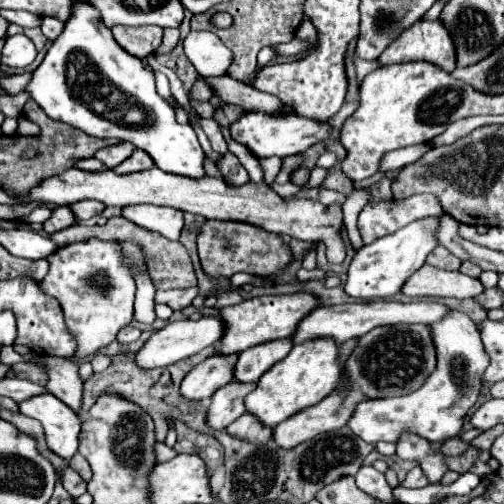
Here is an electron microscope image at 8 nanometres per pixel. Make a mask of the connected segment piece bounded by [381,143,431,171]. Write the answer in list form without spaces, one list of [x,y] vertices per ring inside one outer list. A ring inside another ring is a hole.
[[[423,143],[423,145],[413,145],[413,147],[405,147],[405,149],[397,149],[397,151],[391,151],[383,157],[381,161],[381,171],[397,171],[401,169],[403,165],[411,163],[411,161],[417,161],[425,151],[429,151],[431,145],[429,143]]]

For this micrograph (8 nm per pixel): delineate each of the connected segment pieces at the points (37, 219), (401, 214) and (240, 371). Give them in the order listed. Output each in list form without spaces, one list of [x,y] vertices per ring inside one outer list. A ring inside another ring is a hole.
[[[37,207],[37,209],[33,209],[33,213],[29,213],[27,217],[21,217],[21,219],[17,219],[15,223],[43,223],[43,219],[49,219],[49,213],[51,213],[51,209],[49,207]]]
[[[413,195],[409,199],[397,201],[383,201],[377,205],[363,207],[359,213],[359,233],[363,237],[363,243],[373,243],[379,237],[391,235],[411,221],[429,217],[429,215],[441,215],[443,209],[439,207],[439,201],[433,195]]]
[[[275,339],[271,343],[261,343],[259,347],[243,351],[235,363],[233,379],[239,383],[257,383],[267,369],[271,369],[291,351],[291,347],[291,339]]]

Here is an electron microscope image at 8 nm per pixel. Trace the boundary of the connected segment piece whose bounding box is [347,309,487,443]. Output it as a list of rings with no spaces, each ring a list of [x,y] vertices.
[[[449,309],[447,315],[431,323],[429,329],[437,351],[435,371],[417,391],[405,397],[365,399],[357,403],[347,427],[363,441],[397,441],[401,431],[413,431],[437,443],[459,435],[463,427],[463,417],[479,397],[479,375],[483,375],[483,371],[487,369],[487,353],[483,351],[477,325],[463,311]]]

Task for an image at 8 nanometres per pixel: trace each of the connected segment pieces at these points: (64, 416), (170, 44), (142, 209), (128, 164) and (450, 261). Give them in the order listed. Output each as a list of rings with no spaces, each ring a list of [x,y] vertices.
[[[37,395],[35,399],[27,399],[19,403],[19,411],[27,417],[37,419],[47,437],[47,445],[53,453],[63,459],[71,459],[77,453],[77,437],[81,431],[79,415],[59,401],[55,395]]]
[[[171,27],[163,29],[163,43],[161,43],[161,47],[159,47],[155,53],[169,53],[169,51],[177,45],[177,41],[179,41],[179,29],[171,29]]]
[[[127,205],[121,213],[125,219],[145,227],[149,231],[157,231],[171,241],[179,241],[179,233],[183,227],[183,213],[173,207],[157,207],[157,205]]]
[[[135,149],[135,155],[131,155],[129,159],[125,159],[123,163],[119,163],[113,171],[115,173],[119,173],[119,175],[123,175],[123,173],[135,173],[135,171],[145,171],[145,169],[151,169],[155,163],[153,163],[153,159],[145,153],[145,151],[141,151],[141,149]]]
[[[441,245],[435,247],[435,251],[431,251],[431,255],[427,257],[427,263],[435,265],[437,269],[447,269],[447,271],[455,271],[461,267],[461,261]]]

